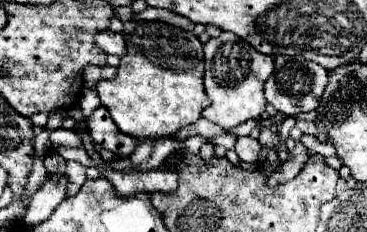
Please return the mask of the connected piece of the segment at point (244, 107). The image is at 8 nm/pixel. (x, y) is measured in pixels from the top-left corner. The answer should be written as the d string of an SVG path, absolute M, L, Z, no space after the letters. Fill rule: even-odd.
M224 36L212 38L204 46L204 86L206 94L210 98L210 106L202 110L202 116L226 130L236 128L238 124L260 118L266 110L266 98L264 98L264 82L274 70L274 58L260 54L256 48L252 48L248 42L238 40L226 40Z

